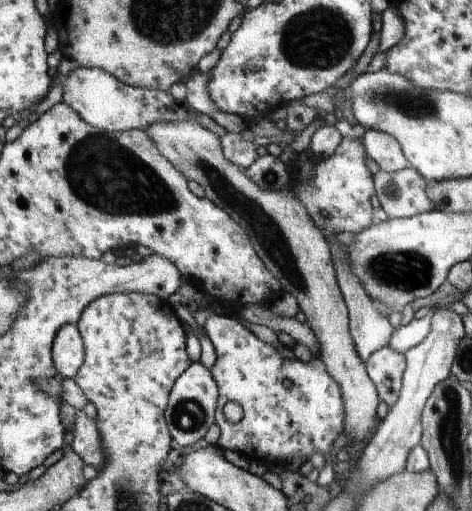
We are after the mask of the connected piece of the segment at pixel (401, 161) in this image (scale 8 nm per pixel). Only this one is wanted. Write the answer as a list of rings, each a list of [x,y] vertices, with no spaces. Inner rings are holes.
[[[368,130],[361,138],[361,143],[365,153],[378,164],[380,170],[398,172],[409,167],[403,150],[394,137],[377,130]]]

